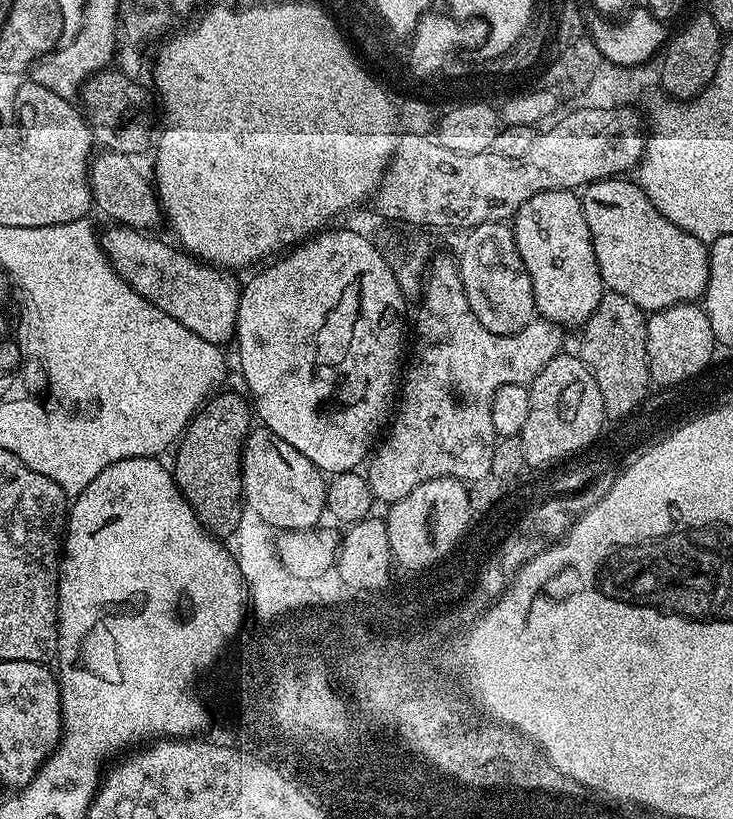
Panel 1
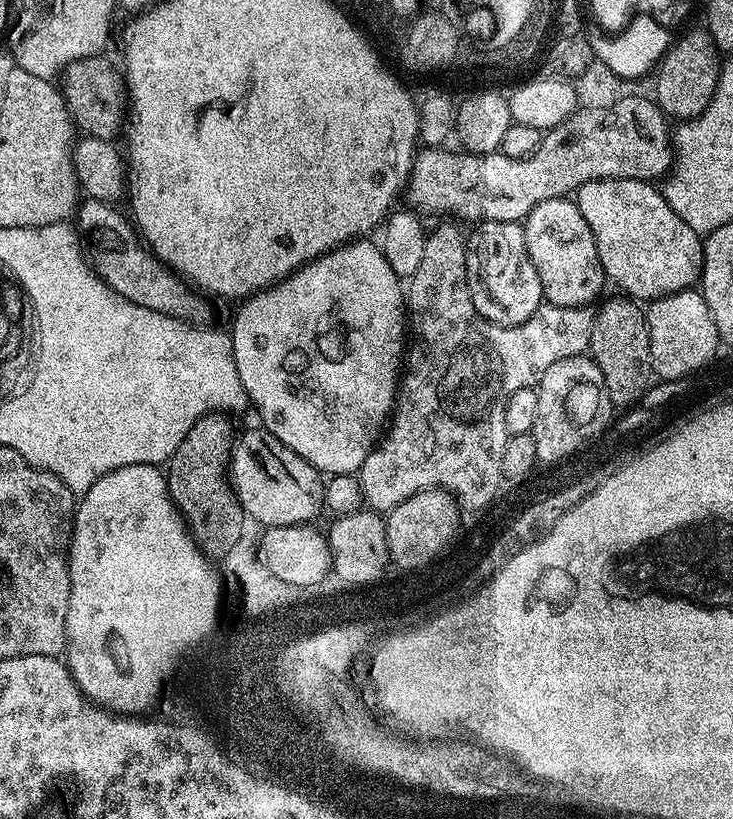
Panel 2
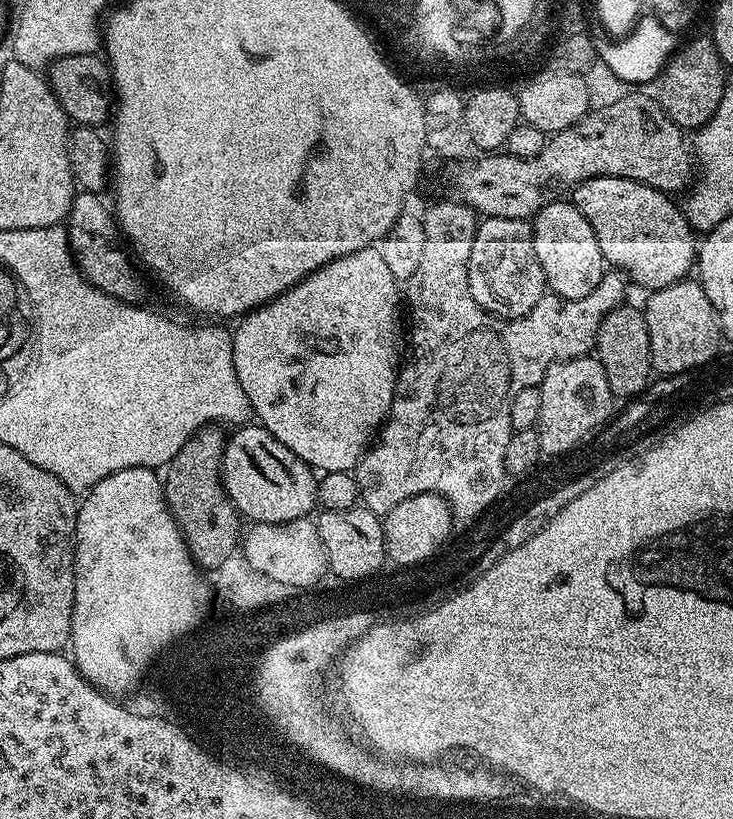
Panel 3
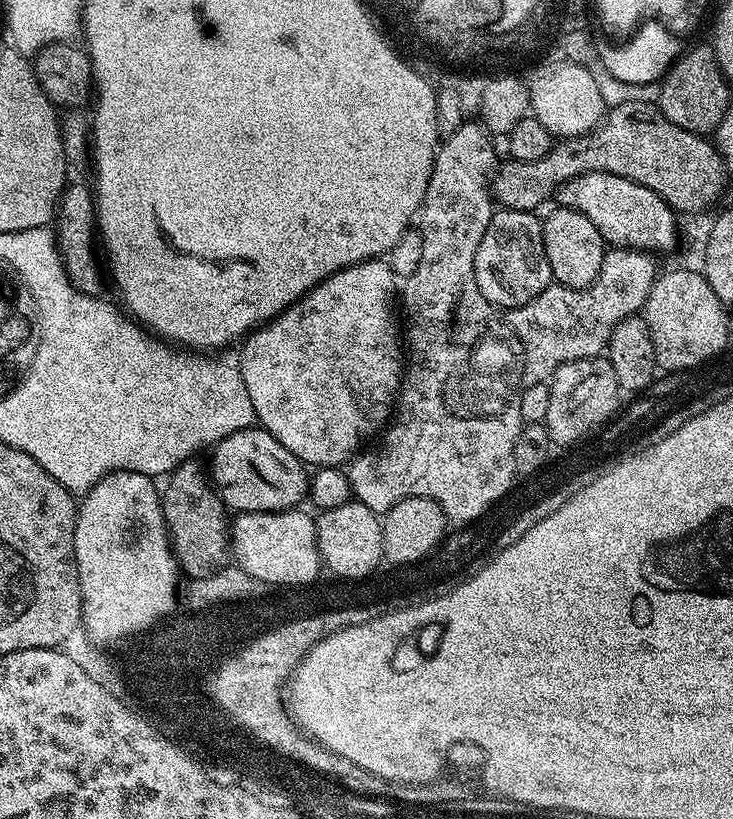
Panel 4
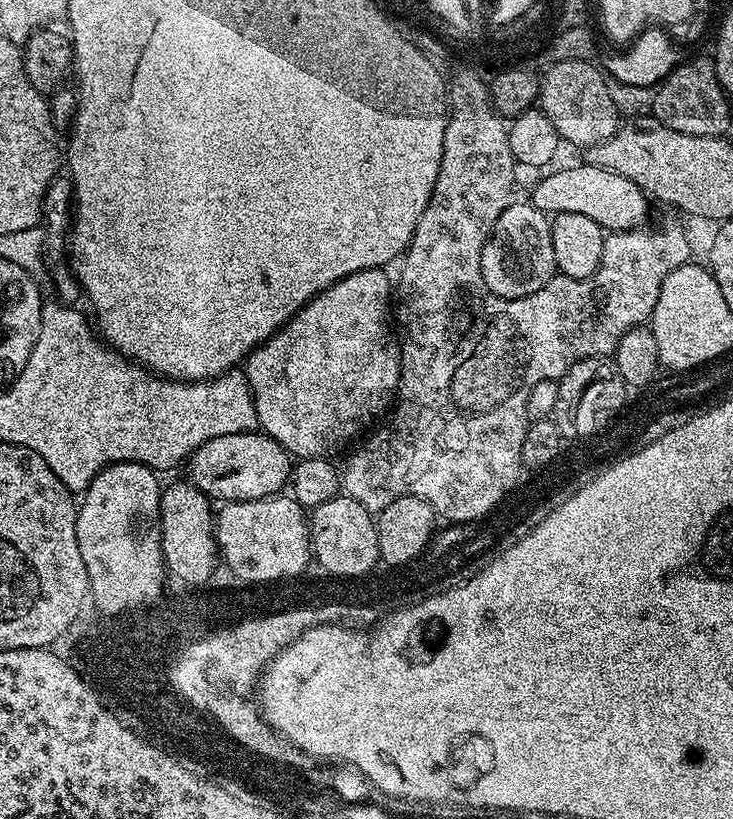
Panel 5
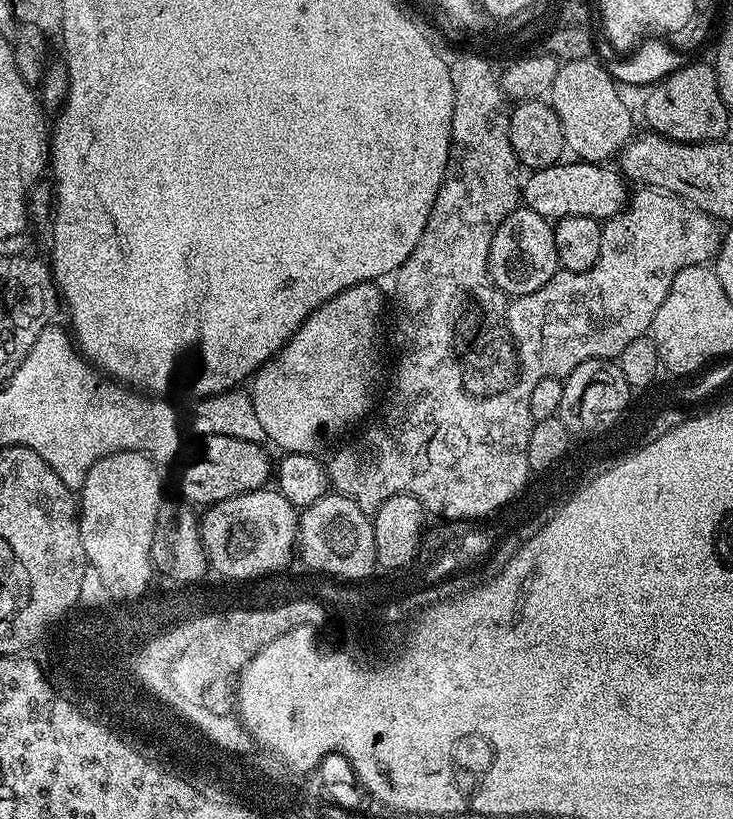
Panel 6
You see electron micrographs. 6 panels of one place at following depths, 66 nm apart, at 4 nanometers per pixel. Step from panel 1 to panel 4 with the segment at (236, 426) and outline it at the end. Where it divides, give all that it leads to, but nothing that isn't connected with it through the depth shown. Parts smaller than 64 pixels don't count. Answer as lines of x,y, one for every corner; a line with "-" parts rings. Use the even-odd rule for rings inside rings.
183,460
167,477
168,485
162,488
164,525
172,529
184,567
197,578
225,567
230,560
230,512
205,475
205,465
198,461

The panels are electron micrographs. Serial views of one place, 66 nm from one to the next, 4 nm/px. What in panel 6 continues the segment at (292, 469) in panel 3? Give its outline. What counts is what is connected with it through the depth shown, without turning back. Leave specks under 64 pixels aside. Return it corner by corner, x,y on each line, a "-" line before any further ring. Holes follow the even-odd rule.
226,435
207,436
200,443
198,452
180,470
178,484
185,501
196,506
207,506
267,485
272,465
263,445

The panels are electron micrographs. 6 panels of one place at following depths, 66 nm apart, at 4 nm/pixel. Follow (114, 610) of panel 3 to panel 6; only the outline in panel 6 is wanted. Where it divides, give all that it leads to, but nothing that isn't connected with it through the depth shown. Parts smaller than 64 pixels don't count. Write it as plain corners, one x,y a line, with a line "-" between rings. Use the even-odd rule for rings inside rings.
115,452
109,456
103,456
101,460
90,466
84,479
84,485
78,490
79,494
84,497
84,548
86,555
92,556
95,564
100,564
103,580
108,580
108,588
112,588
112,592
116,592
120,596
132,596
132,592
140,592
140,588
144,588
144,580
148,580
148,528
152,528
152,520
156,520
156,513
163,501
160,499
164,496
164,480
156,468
159,468
157,461
142,452

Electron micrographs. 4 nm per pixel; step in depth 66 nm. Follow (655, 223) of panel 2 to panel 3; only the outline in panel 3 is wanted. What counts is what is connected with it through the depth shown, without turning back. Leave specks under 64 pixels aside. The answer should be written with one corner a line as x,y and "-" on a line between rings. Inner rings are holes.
613,176
590,178
578,184
570,193
570,203
580,211
582,218
586,218
586,222
590,222
605,261
613,269
623,272
631,283
633,280
638,287
648,288
647,290
677,284
698,264
697,233
688,225
683,207
672,200
675,199
669,193
659,192
658,189
646,186
642,182

